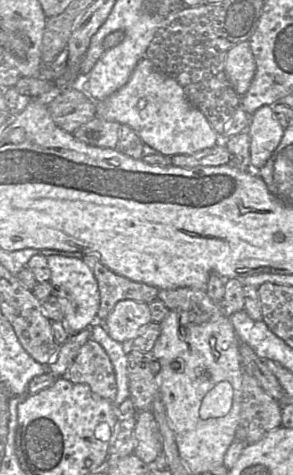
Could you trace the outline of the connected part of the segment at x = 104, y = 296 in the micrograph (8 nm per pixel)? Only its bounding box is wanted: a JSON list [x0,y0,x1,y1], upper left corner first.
[83,255,159,321]

